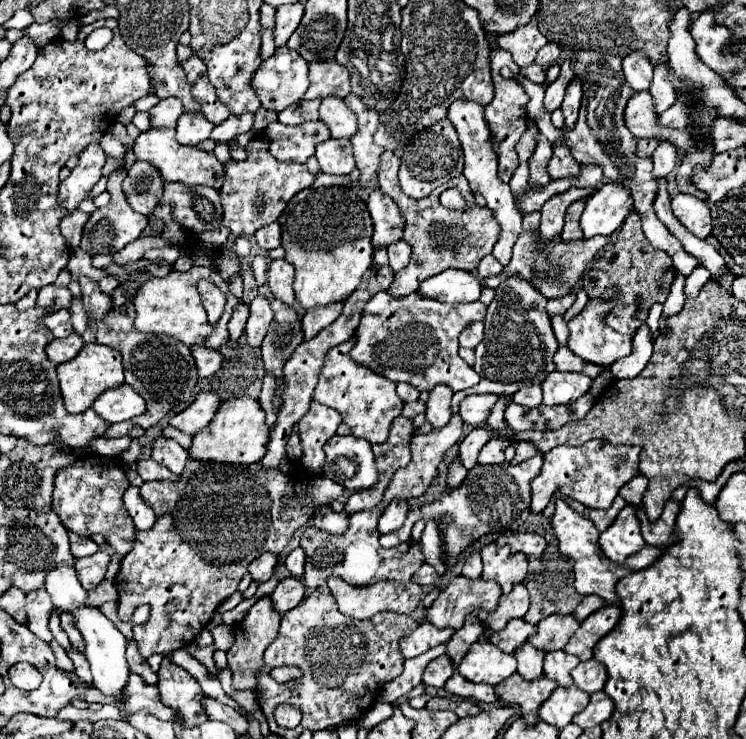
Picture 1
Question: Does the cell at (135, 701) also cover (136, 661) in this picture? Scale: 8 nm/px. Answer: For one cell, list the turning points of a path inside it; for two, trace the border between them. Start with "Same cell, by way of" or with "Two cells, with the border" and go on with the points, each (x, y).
Two cells, with the border (131, 672), (134, 672), (136, 675), (139, 675), (147, 684), (158, 684)

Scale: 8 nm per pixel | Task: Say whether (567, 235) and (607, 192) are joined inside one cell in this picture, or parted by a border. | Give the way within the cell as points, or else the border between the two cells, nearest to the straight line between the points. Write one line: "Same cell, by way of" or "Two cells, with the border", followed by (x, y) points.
Two cells, with the border (584, 238), (584, 234), (580, 225), (580, 219), (585, 209), (585, 200)

